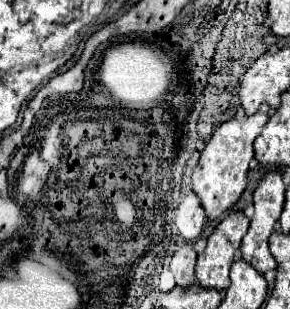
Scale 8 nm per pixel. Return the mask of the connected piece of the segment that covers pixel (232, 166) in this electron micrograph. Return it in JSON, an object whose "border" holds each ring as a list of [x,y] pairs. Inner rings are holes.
{"border":[[[267,104],[261,106],[253,116],[233,118],[233,120],[217,126],[217,130],[213,132],[205,150],[201,152],[199,164],[191,178],[191,186],[193,186],[193,192],[197,194],[203,210],[205,210],[205,216],[209,220],[217,220],[217,212],[227,212],[241,198],[241,194],[247,186],[249,162],[253,160],[253,142],[259,136],[259,132],[263,130],[263,126],[267,124],[267,120],[269,120]]]}

